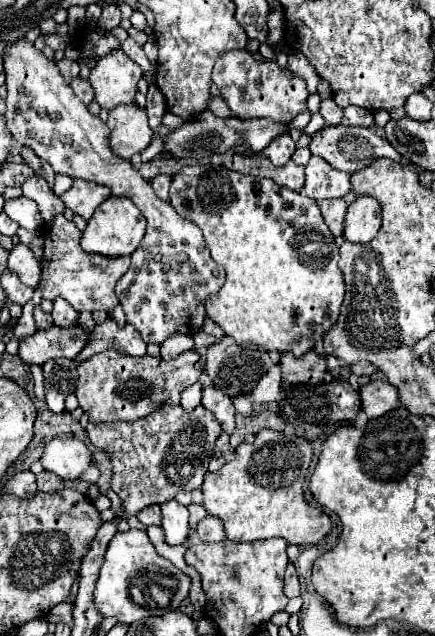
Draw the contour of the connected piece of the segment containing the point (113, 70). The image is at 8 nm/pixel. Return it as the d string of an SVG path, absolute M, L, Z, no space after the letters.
M115 50L109 56L97 60L89 82L95 88L95 100L99 106L113 110L119 104L135 102L137 82L141 76L143 70L123 50Z

